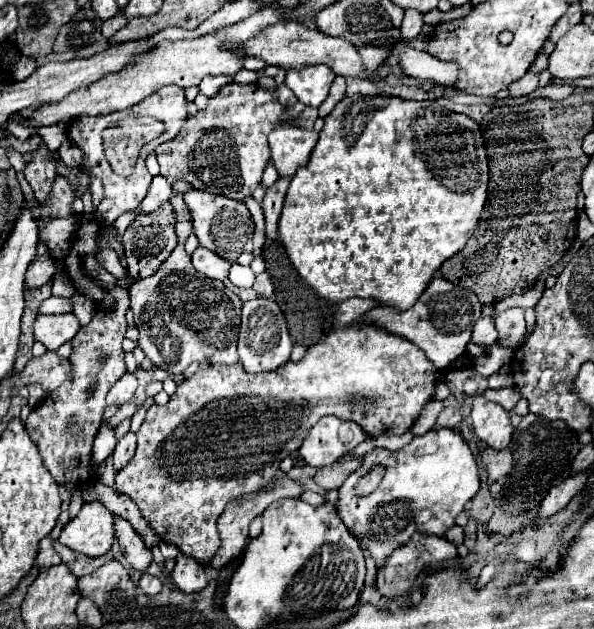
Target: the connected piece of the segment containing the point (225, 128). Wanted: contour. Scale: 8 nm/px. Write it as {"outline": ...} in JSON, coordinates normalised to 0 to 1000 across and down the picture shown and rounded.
{"outline":[[[431,132],[377,135],[354,154],[347,173],[316,186],[303,211],[263,237],[269,278],[283,291],[310,285],[327,300],[407,320],[424,310],[441,285],[441,272],[455,253],[451,211],[468,199],[475,180],[478,170],[468,157],[441,145]]]}

